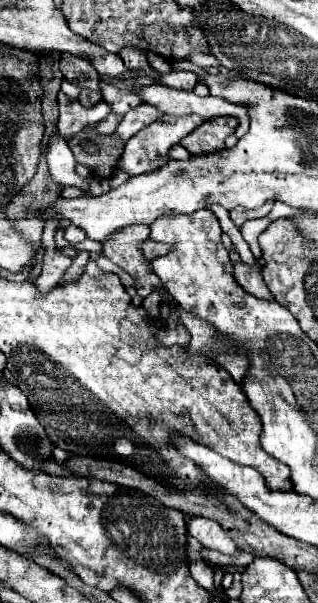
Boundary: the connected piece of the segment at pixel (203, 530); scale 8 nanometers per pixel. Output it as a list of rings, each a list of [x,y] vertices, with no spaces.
[[[202,516],[188,518],[188,532],[206,548],[218,550],[222,554],[236,552],[236,544],[230,540],[230,536],[224,532],[224,528],[214,520],[208,520]]]

